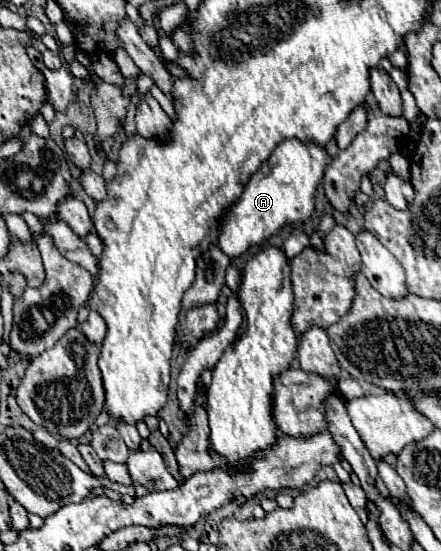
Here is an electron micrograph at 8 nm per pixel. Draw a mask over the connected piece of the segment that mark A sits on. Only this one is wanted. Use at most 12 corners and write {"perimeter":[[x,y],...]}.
{"perimeter":[[283,140],[223,214],[237,258],[307,222],[329,156]]}

